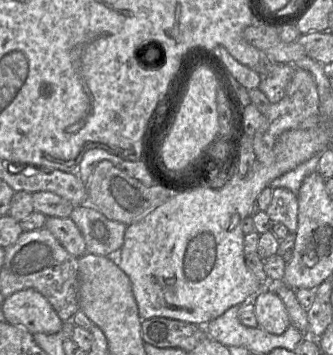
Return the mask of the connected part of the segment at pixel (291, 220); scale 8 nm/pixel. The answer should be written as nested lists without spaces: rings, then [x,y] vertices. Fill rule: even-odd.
[[[287,188],[273,190],[272,200],[265,211],[273,222],[284,224],[289,233],[296,233],[298,228],[297,195]]]

